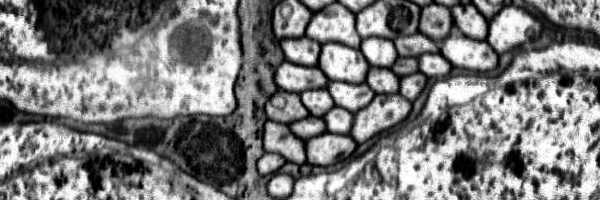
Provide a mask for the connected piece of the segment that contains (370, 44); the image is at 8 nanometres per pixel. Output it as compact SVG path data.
M366 38L362 40L360 50L370 62L370 66L378 66L378 68L390 68L398 58L394 42L386 38Z

